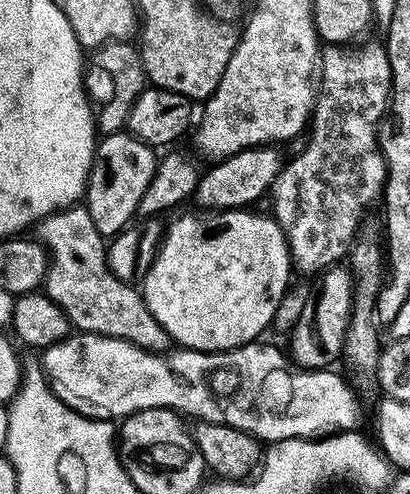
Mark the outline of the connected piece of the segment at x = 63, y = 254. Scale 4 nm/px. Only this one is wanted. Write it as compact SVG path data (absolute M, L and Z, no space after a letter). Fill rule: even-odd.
M74 204L57 210L36 223L36 237L42 246L47 248L49 271L45 274L44 293L48 294L69 318L70 327L87 334L102 334L108 338L127 340L144 350L165 352L170 349L171 339L155 316L147 308L142 291L136 285L119 280L109 270L105 259L106 239L95 228L95 220L91 220L91 212L83 204Z

